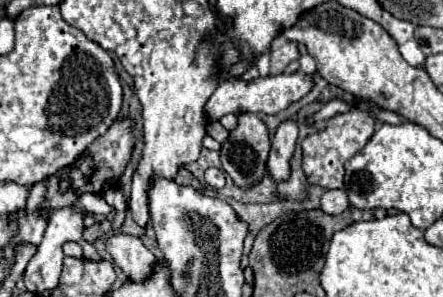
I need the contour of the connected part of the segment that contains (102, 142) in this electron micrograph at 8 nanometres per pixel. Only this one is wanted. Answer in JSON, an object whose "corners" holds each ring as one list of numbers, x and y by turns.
{"corners":[[115,120,115,124,113,124,103,136,99,136,85,154,81,154,81,156,71,164,71,170,69,170,71,188,69,188,69,192,61,194,61,192,57,190,57,176,51,176,51,178,47,180,47,188,49,188,49,190,47,190,47,198,45,198,43,208,57,210,57,208,63,208,63,206,67,206,67,204,73,204,83,192,101,194,107,186,113,186,113,184,121,178,121,174,123,174,123,170,125,170,125,166,127,166,127,162,129,162,129,152,131,152,131,148,133,148,131,122,129,122,129,120]]}

